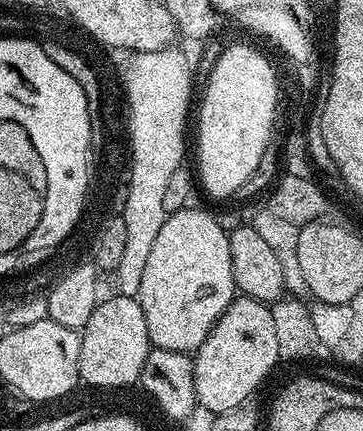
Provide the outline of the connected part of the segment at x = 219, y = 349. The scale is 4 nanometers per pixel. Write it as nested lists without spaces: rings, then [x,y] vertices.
[[[234,298],[193,355],[198,404],[209,413],[235,409],[252,396],[249,394],[272,373],[280,359],[270,308],[257,299]]]

